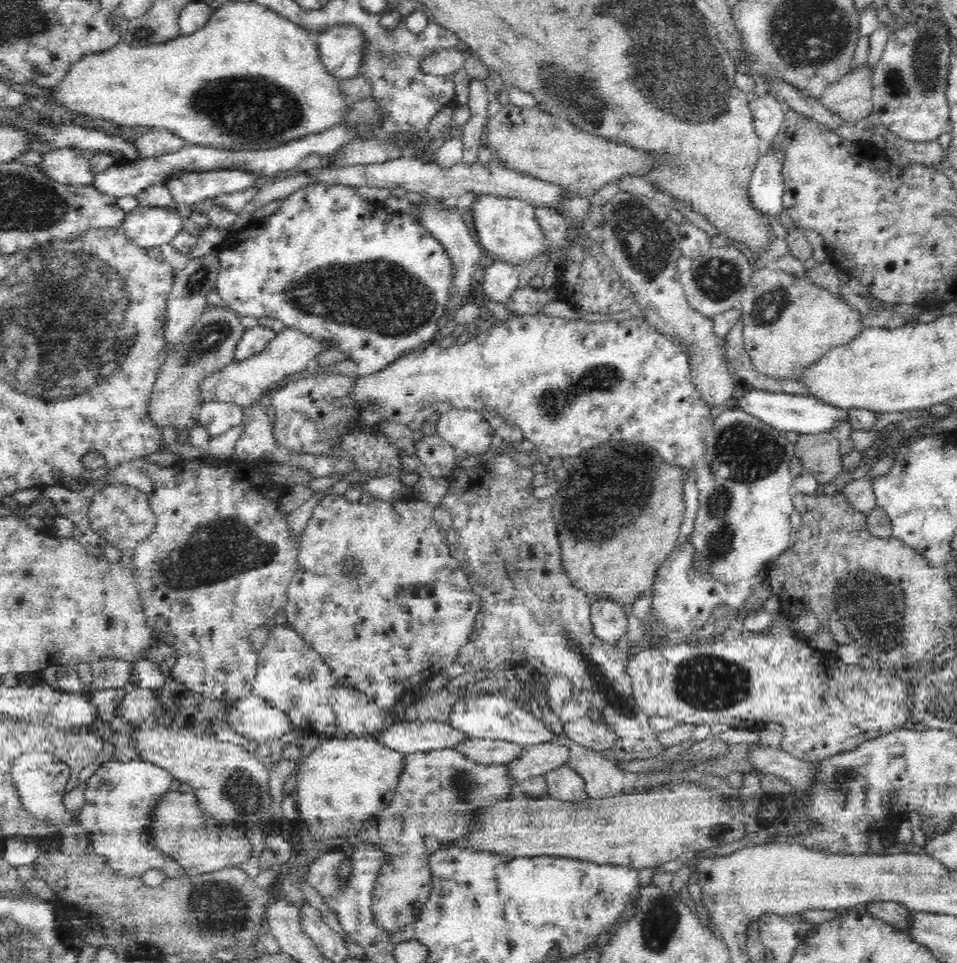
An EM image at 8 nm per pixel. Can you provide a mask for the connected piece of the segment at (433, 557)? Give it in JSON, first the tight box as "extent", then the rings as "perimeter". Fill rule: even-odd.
{"extent":[284,495,480,709],"perimeter":[[[328,495],[315,506],[313,515],[301,534],[296,572],[288,587],[288,604],[284,609],[286,625],[298,632],[309,646],[324,657],[325,663],[332,669],[340,684],[344,684],[346,688],[349,686],[361,690],[368,700],[373,700],[378,707],[384,709],[394,708],[407,688],[416,687],[422,680],[428,681],[430,676],[439,674],[442,667],[459,662],[459,650],[469,643],[480,610],[480,596],[475,592],[469,576],[460,568],[459,560],[451,555],[447,533],[444,533],[440,524],[434,520],[436,507],[435,504],[413,498],[411,495],[400,500],[378,500],[371,497],[359,502],[348,502],[339,495]]]}

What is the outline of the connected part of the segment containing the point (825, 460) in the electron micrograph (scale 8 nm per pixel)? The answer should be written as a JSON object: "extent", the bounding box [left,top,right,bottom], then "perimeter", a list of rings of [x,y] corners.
{"extent":[795,433,842,485],"perimeter":[[[836,433],[802,434],[795,443],[795,455],[802,460],[803,472],[816,475],[820,485],[842,473],[842,454]]]}

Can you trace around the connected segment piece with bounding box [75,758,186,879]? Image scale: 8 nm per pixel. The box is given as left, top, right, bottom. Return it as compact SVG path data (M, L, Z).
M106 758L100 761L96 768L96 772L84 777L87 783L85 790L86 804L82 806L82 810L75 814L77 826L86 830L91 839L94 853L104 856L108 861L108 866L122 877L140 877L143 872L152 868L160 868L165 873L166 878L176 878L184 876L182 865L162 853L162 849L154 848L148 844L150 834L148 834L148 816L152 806L158 802L160 797L168 794L170 784L174 778L170 772L160 768L148 761L133 759L128 762L112 761Z

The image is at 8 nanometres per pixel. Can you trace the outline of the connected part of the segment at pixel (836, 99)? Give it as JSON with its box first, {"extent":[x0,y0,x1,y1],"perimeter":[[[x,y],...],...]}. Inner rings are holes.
{"extent":[819,64,873,124],"perimeter":[[[868,64],[852,69],[825,88],[819,98],[824,108],[840,117],[843,124],[855,124],[873,111],[873,72]]]}

